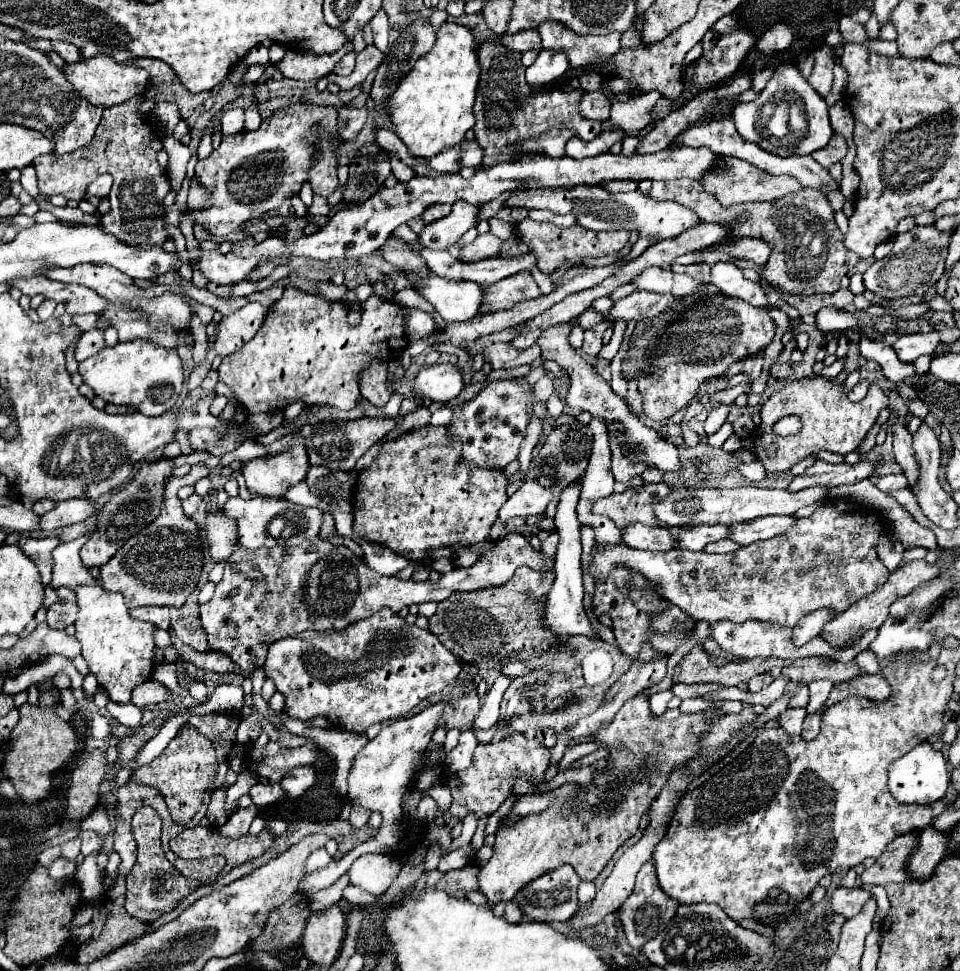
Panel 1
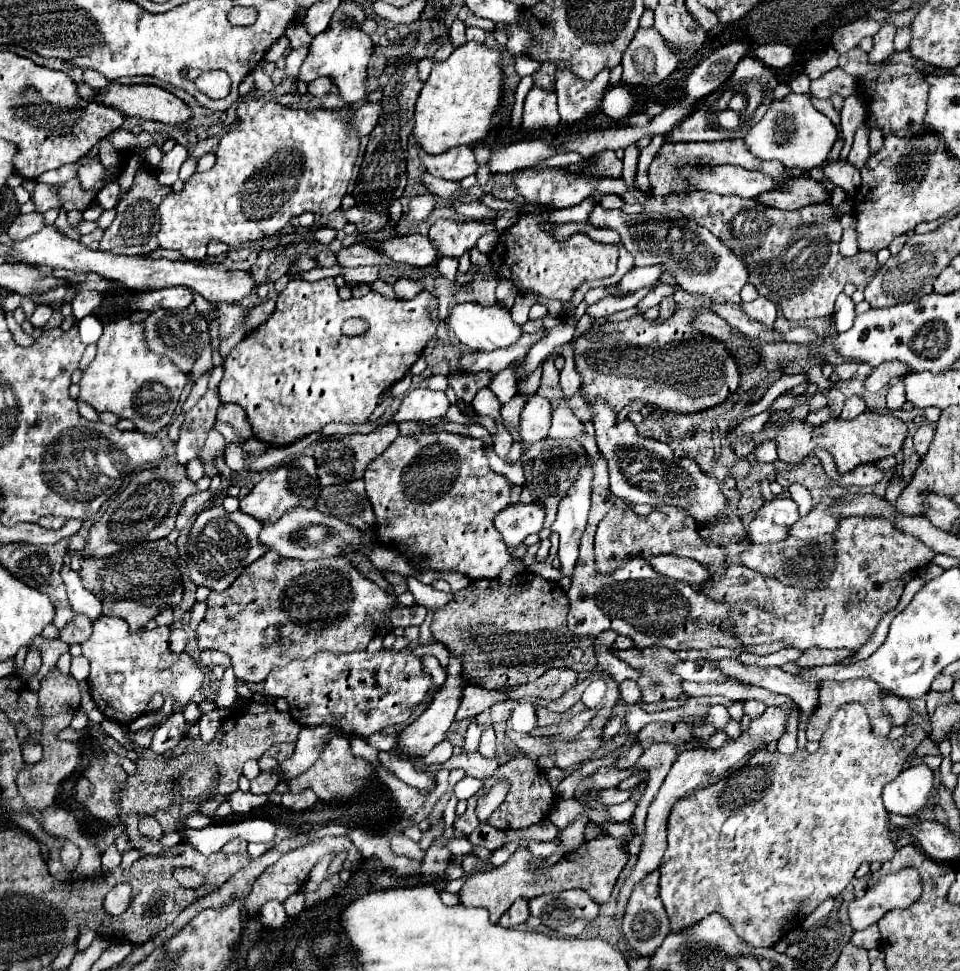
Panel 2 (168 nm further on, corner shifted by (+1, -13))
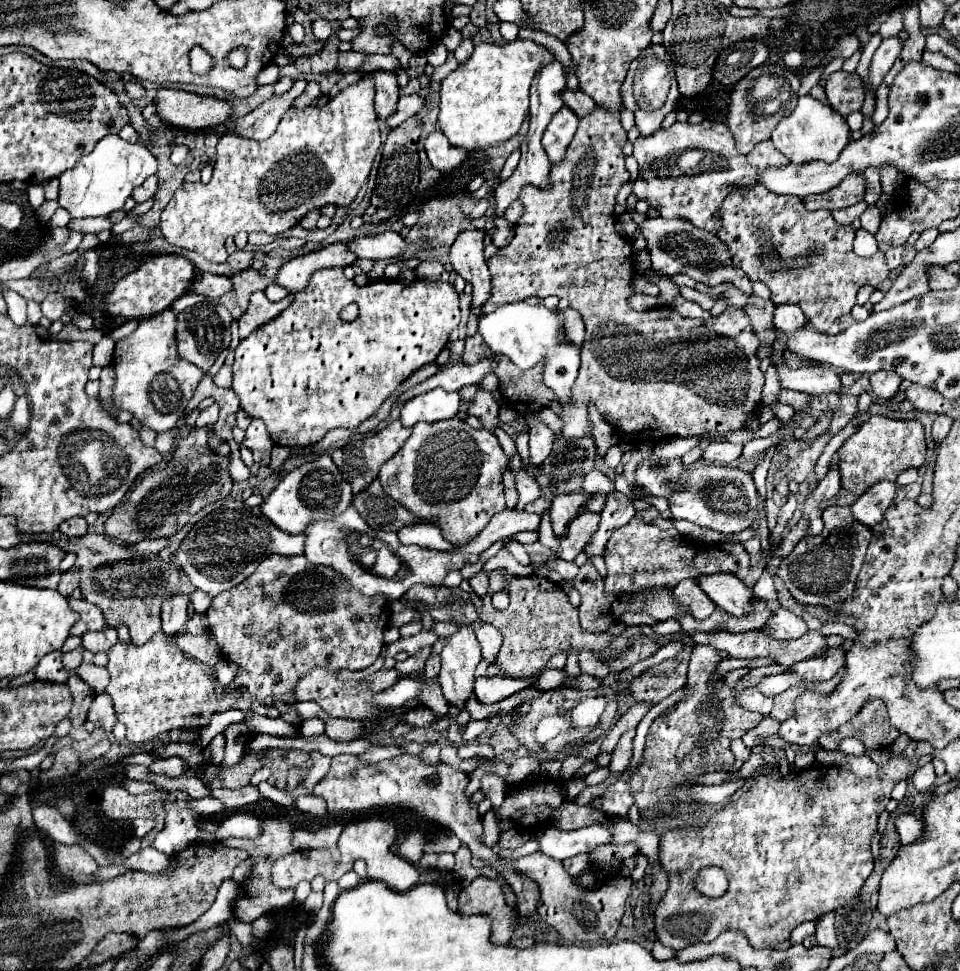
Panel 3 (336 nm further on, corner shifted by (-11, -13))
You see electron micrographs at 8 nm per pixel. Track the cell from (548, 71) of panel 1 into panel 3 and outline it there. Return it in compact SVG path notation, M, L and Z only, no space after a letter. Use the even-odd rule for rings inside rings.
M562 107L558 115L552 117L550 125L544 131L542 147L552 163L560 163L564 159L564 153L578 129L578 117L568 109Z

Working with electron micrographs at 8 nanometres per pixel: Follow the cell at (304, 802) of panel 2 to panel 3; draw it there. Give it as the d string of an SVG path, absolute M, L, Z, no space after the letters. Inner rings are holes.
M300 795L296 799L296 807L304 813L310 813L310 815L324 815L326 813L324 799L320 799L316 795Z

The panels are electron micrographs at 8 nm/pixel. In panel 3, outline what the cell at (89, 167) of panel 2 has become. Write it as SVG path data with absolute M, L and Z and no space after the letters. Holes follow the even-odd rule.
M106 135L92 153L80 157L76 165L64 171L60 179L58 205L64 207L72 219L100 217L120 211L132 191L144 183L146 177L156 175L156 157L142 143L128 143L118 135Z

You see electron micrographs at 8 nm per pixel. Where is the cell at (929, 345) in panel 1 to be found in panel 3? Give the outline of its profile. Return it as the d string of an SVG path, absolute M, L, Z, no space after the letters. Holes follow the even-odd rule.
M876 371L870 375L870 385L872 385L872 391L882 397L882 399L892 399L896 393L898 393L898 387L900 387L902 379L892 373L892 371Z

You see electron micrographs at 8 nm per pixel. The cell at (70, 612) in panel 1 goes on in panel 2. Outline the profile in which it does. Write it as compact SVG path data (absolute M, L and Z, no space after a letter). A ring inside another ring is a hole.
M74 615L74 619L60 629L58 639L62 639L64 643L82 643L84 639L88 639L88 635L92 633L92 621L84 615Z

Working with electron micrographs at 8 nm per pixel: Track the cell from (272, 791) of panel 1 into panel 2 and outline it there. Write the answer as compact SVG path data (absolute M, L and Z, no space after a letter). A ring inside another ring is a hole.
M234 791L232 795L228 795L228 803L232 805L234 813L250 813L252 809L264 805L268 801L268 795L252 795L252 793L244 793L244 791Z

